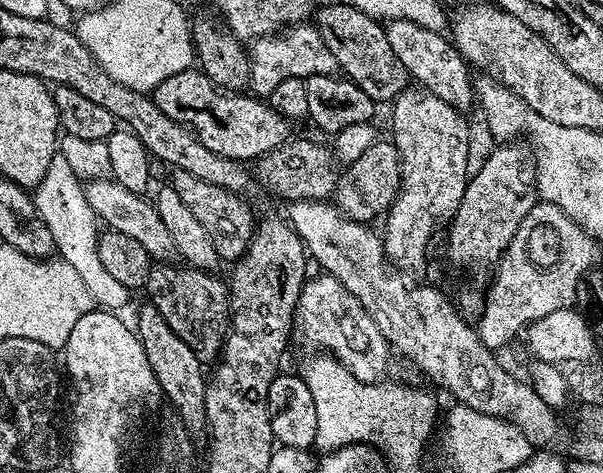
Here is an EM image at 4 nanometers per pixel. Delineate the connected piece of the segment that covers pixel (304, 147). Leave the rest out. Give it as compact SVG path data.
M291 139L289 141L285 141L280 147L276 147L272 151L268 151L265 153L263 157L257 158L256 166L258 165L258 177L256 173L256 181L263 185L264 188L267 189L270 193L275 193L278 197L287 197L287 202L293 203L295 201L308 201L311 199L330 199L334 196L335 189L338 188L338 181L340 178L340 165L336 160L335 154L331 152L329 148L327 150L324 146L321 145L318 141L297 141L297 139Z

